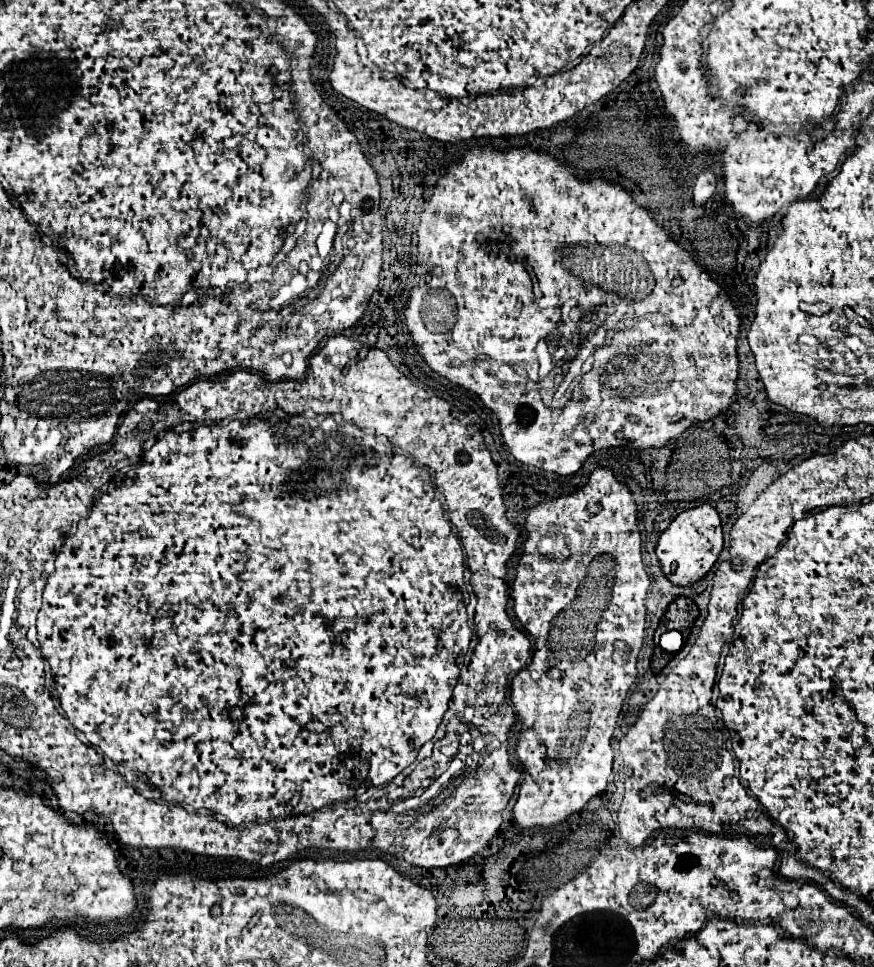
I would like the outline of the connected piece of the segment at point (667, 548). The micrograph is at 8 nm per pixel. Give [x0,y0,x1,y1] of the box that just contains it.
[657,502,723,586]

